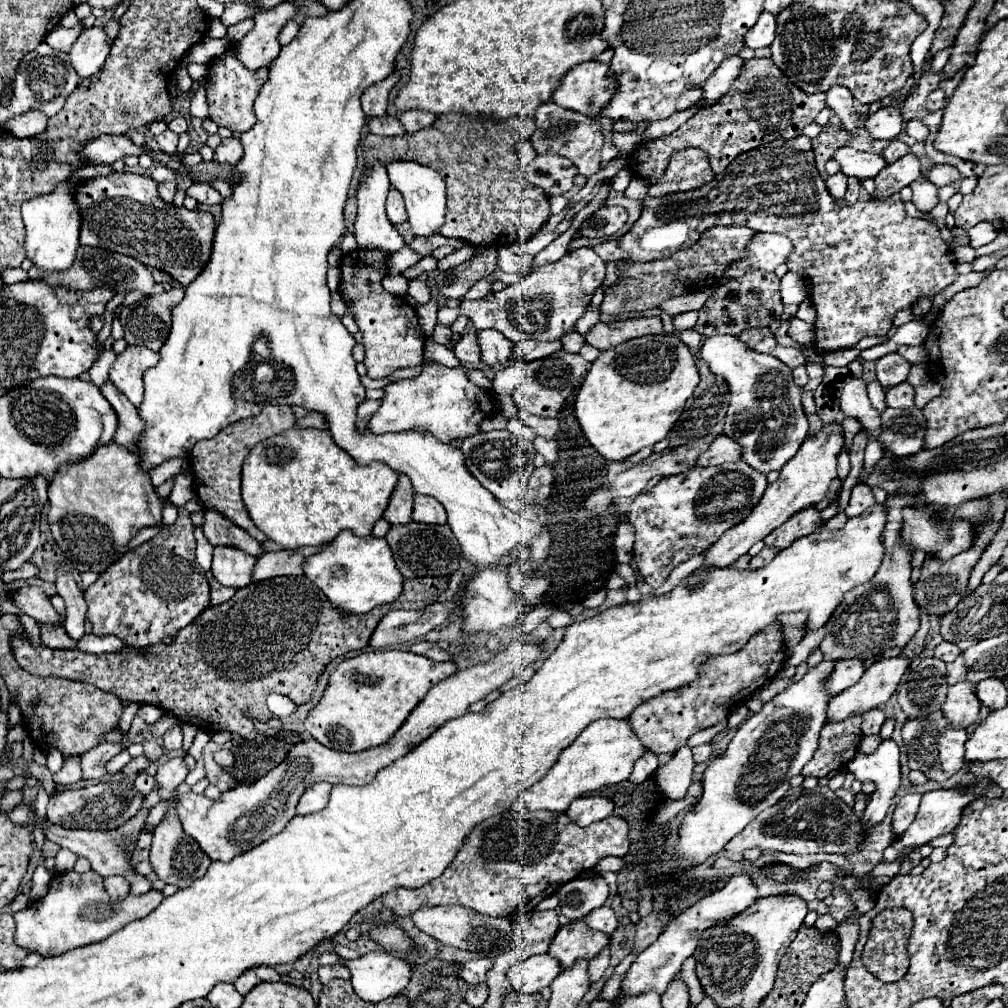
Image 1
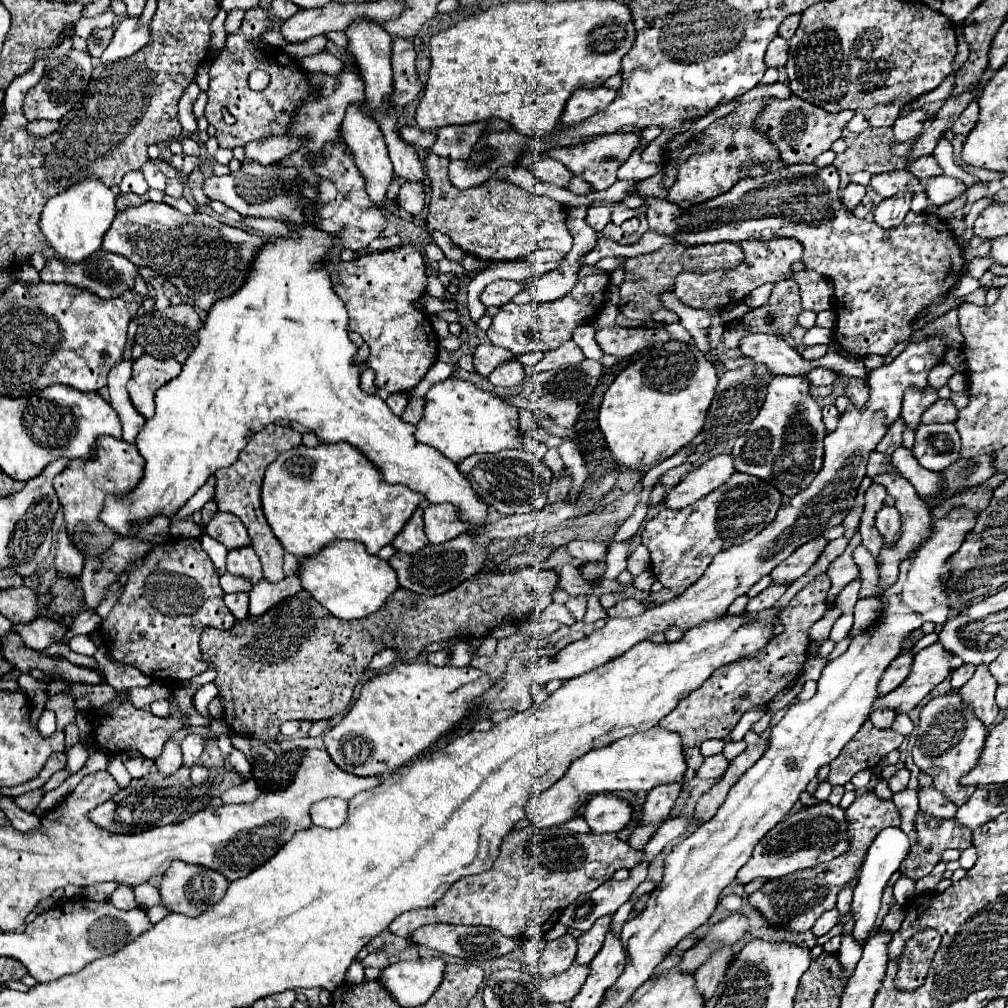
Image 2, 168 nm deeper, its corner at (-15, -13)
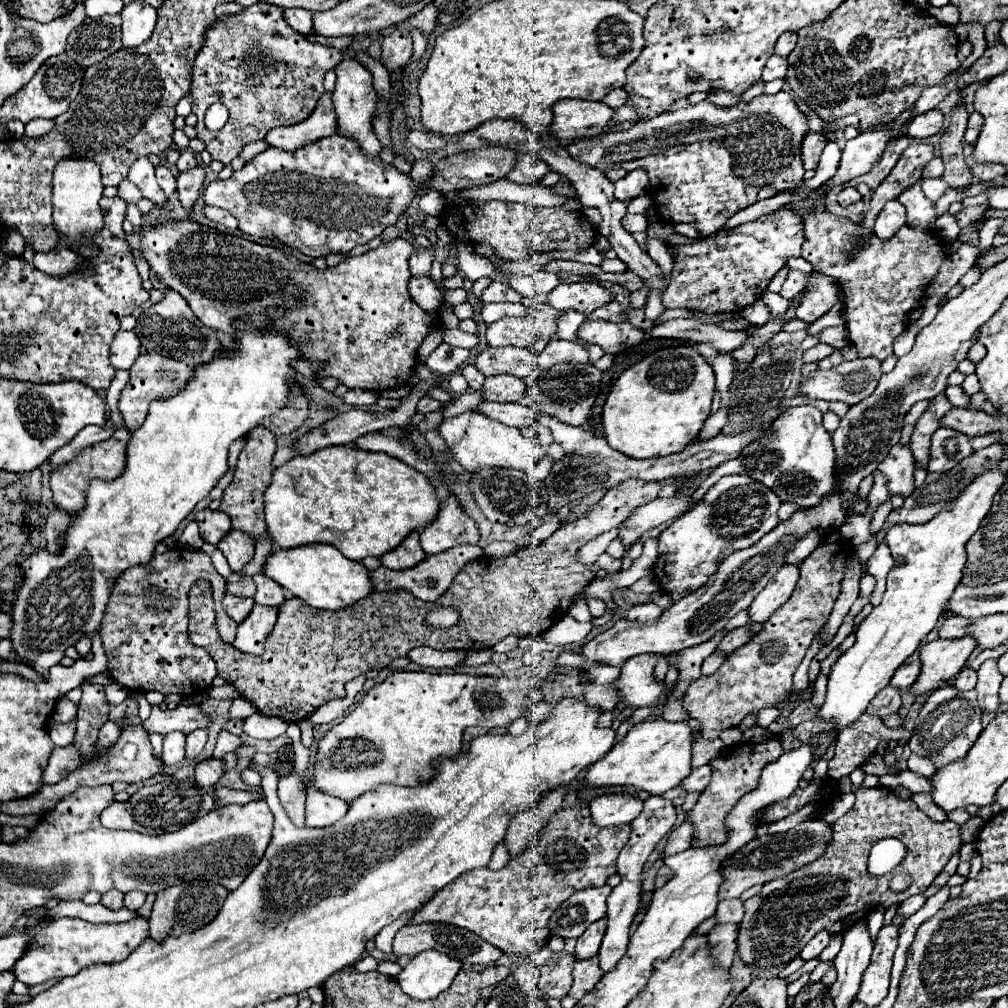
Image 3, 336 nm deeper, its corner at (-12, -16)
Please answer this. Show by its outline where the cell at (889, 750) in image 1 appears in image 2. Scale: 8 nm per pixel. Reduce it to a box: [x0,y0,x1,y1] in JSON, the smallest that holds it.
[851,827,909,941]

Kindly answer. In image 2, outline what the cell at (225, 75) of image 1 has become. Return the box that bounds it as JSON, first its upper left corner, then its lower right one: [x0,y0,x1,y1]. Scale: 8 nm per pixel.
[205,9,311,149]

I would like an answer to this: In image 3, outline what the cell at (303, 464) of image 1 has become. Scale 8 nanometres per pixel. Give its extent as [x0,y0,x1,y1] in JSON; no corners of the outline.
[264,446,440,560]

